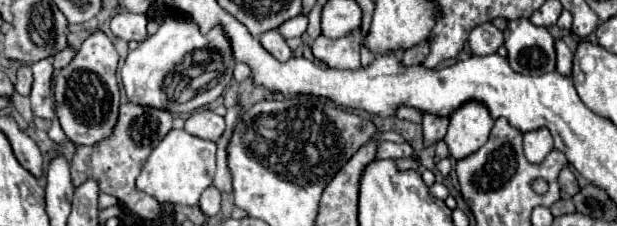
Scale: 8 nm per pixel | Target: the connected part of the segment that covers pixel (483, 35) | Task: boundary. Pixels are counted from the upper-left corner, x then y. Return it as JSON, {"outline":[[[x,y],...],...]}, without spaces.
{"outline":[[[484,22],[472,30],[468,42],[474,54],[494,54],[504,44],[504,38],[492,22]]]}

